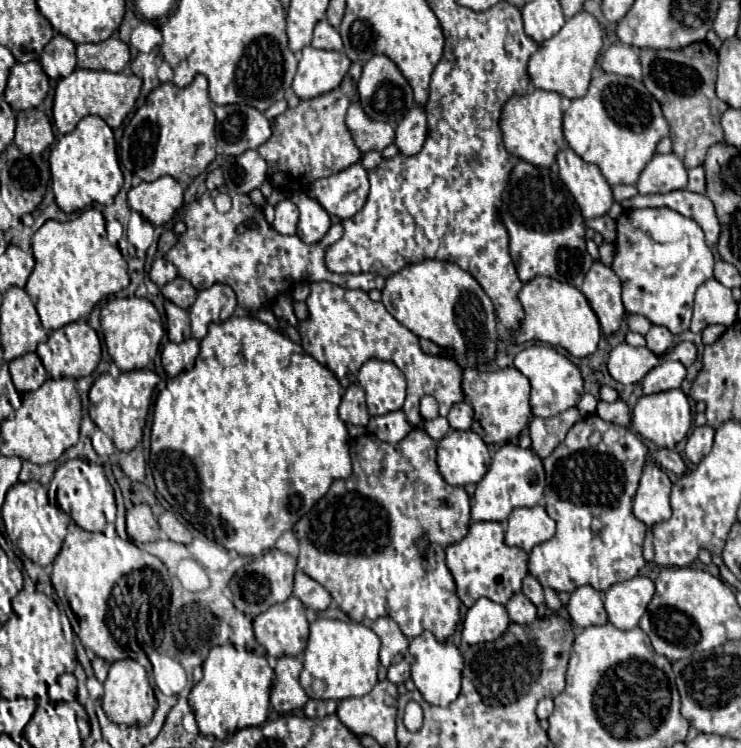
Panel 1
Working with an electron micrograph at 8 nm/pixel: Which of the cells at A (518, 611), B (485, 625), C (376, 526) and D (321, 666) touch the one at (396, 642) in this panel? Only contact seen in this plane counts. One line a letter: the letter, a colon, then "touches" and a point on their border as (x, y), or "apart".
A: apart
B: apart
C: touches (395, 621)
D: touches (379, 641)

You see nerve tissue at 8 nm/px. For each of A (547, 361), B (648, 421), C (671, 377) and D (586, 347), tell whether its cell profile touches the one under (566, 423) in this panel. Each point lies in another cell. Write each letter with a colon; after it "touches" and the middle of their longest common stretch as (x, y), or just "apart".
A: touches (554, 415)
B: apart
C: apart
D: apart

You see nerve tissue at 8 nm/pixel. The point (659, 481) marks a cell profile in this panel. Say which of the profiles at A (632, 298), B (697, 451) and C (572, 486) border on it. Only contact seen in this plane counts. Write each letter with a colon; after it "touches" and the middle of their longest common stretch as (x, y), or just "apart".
A: apart
B: apart
C: touches (637, 517)

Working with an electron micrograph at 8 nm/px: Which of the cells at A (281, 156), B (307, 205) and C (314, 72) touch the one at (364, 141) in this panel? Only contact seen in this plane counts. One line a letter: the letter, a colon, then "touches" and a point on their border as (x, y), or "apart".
A: touches (349, 128)
B: apart
C: apart

